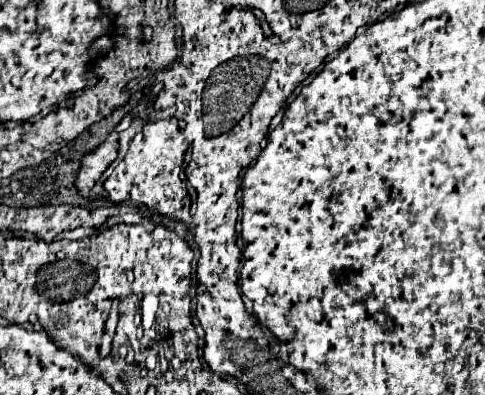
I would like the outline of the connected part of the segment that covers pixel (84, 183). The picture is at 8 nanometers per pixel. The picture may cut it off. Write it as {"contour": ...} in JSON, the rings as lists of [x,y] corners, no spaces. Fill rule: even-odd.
{"contour":[[[123,118],[110,133],[104,144],[100,144],[92,154],[86,154],[82,160],[82,168],[76,176],[76,188],[80,190],[82,196],[88,196],[90,188],[100,180],[100,176],[104,174],[104,170],[116,160],[118,156],[118,140],[120,140],[119,132],[126,130],[133,118]]]}

